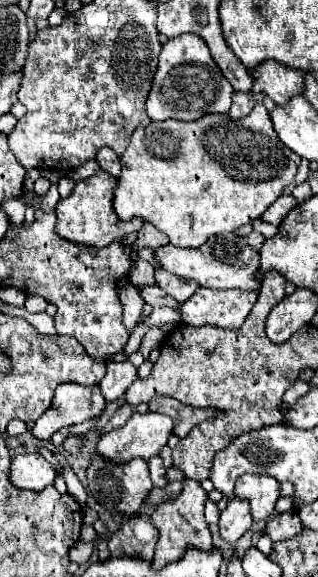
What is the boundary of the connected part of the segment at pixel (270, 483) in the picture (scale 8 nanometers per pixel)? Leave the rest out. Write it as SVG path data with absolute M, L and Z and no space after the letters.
M244 474L242 480L238 480L234 496L248 498L254 522L264 526L270 522L276 500L280 498L280 484L274 476L268 474Z

